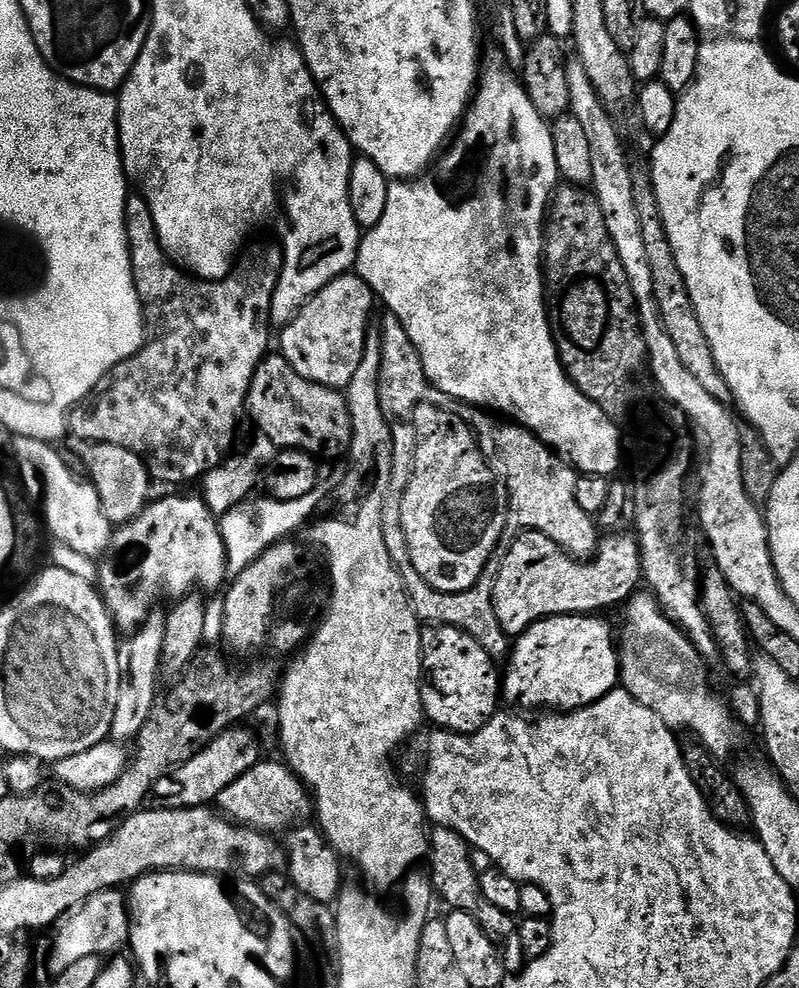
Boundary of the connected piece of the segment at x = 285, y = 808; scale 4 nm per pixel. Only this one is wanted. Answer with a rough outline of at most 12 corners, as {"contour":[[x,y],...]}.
{"contour":[[265,759],[214,804],[225,820],[276,834],[307,821],[309,789]]}

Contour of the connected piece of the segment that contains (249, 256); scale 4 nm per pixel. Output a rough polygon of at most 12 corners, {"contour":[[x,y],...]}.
{"contour":[[124,225],[148,337],[69,412],[188,484],[225,463],[269,351],[284,249],[230,278]]}

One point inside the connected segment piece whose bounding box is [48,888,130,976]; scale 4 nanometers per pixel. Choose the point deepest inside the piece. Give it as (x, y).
(104, 919)

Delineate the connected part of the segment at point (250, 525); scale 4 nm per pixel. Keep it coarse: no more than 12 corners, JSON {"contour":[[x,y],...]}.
{"contour":[[322,490],[219,519],[229,575],[304,525]]}

